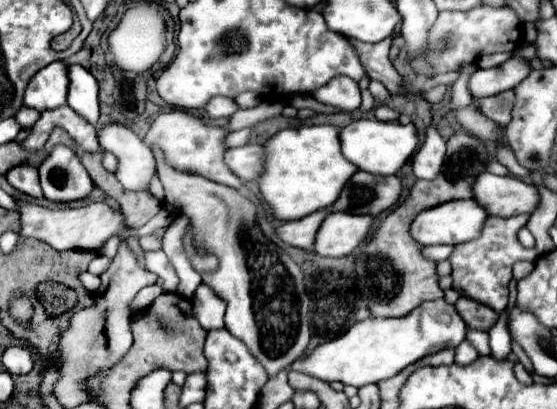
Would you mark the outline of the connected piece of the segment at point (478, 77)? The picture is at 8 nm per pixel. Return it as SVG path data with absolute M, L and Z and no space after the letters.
M516 56L516 58L510 58L496 68L478 70L470 78L468 88L470 88L470 94L476 98L494 96L494 94L500 94L504 90L516 88L530 72L532 72L530 62L526 58Z

